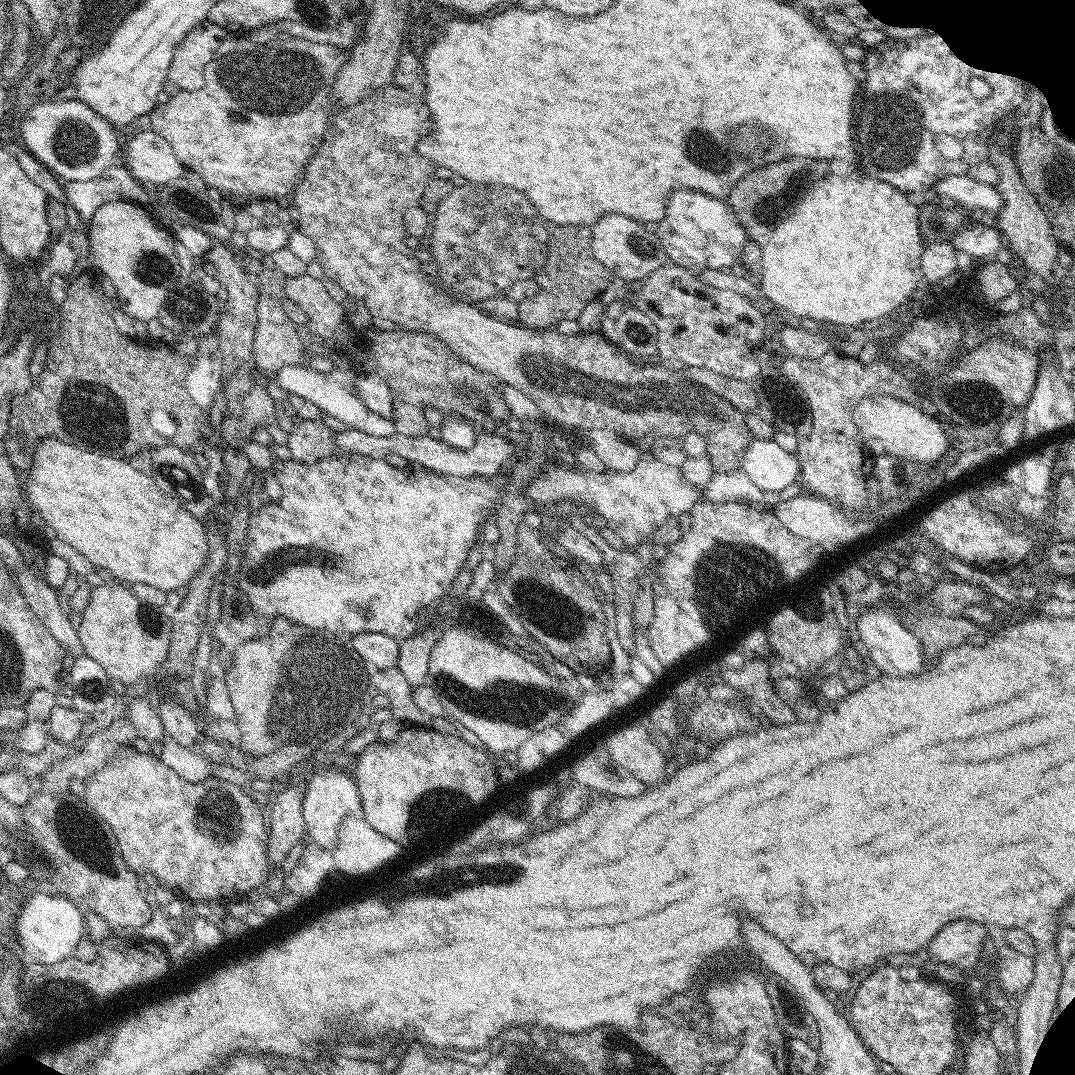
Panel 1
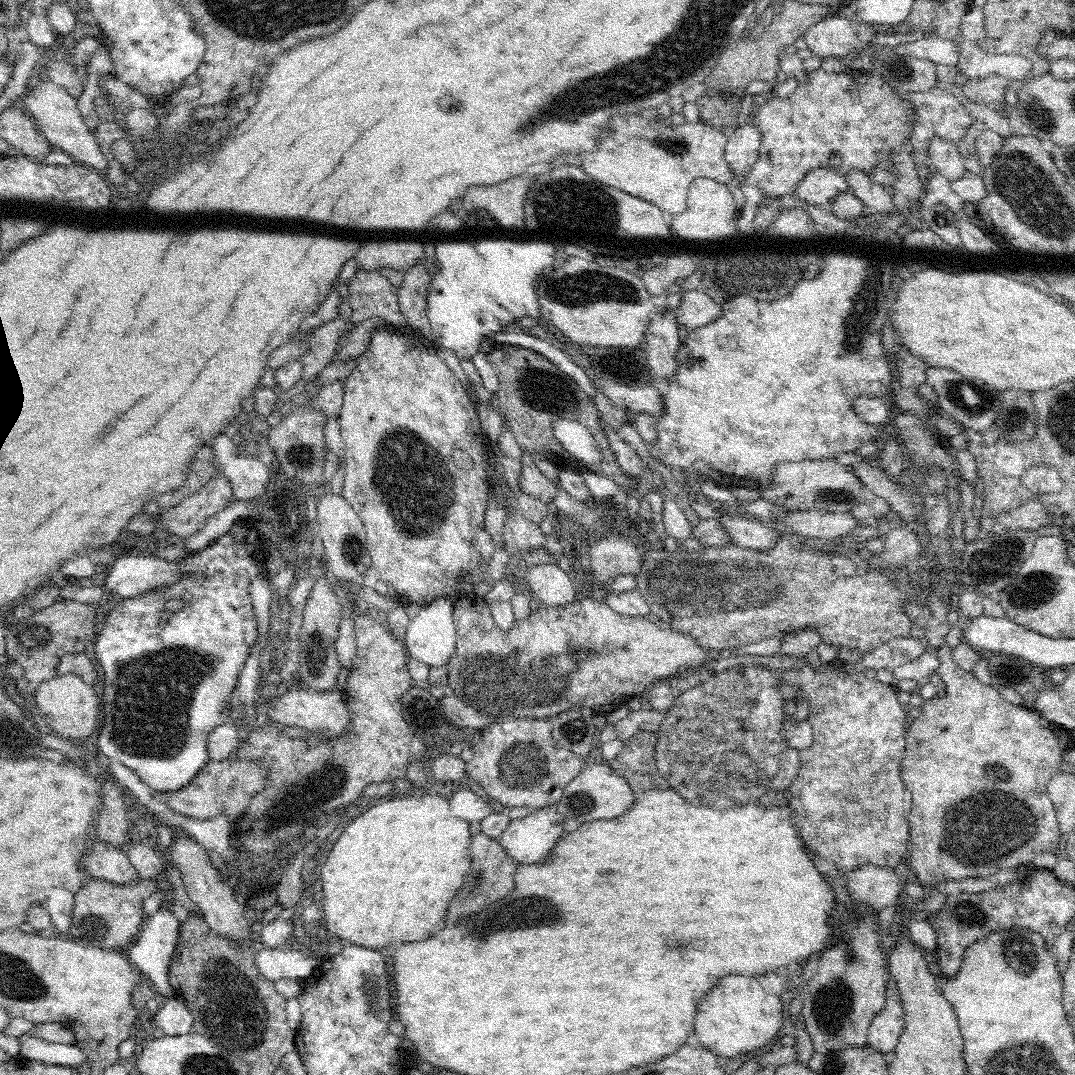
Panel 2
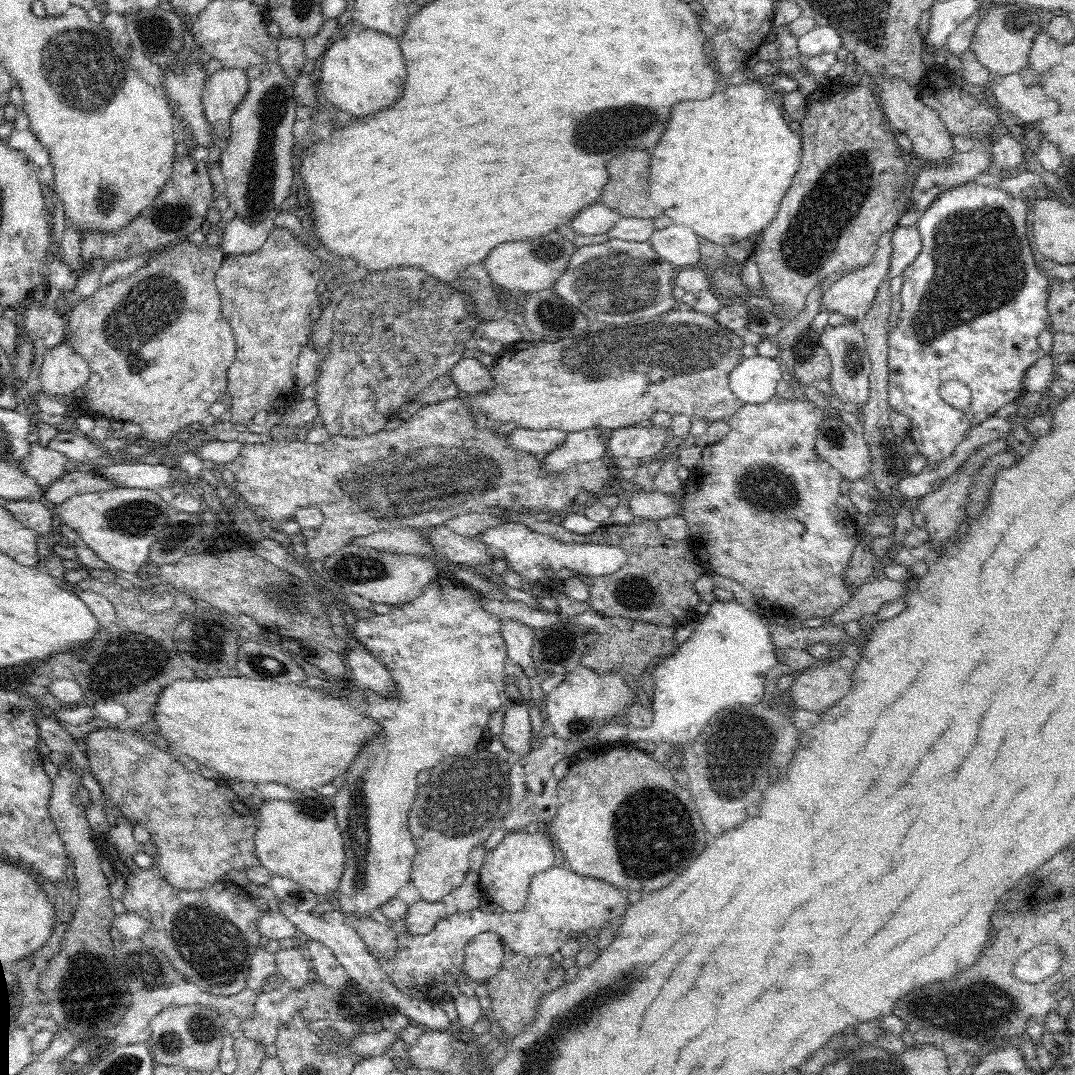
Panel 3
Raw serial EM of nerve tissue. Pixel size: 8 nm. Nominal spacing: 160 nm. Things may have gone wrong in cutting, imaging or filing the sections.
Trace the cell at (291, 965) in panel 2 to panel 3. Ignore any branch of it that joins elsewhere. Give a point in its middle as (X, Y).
(821, 41)

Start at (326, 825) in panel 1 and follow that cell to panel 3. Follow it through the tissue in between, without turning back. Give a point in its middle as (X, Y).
(508, 869)

